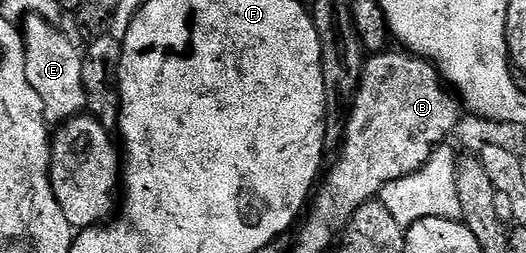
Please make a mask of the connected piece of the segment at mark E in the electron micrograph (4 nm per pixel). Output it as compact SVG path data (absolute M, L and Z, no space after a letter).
M27 16L22 21L24 39L24 58L26 59L26 79L30 79L30 87L38 91L38 99L42 99L44 120L49 126L59 127L71 117L79 117L85 112L88 100L82 87L81 50L67 37L67 32L58 30L46 19Z

